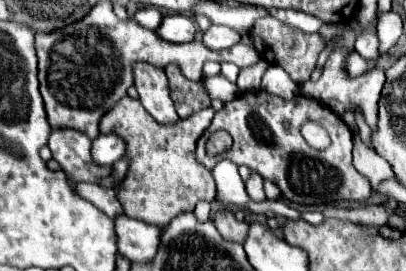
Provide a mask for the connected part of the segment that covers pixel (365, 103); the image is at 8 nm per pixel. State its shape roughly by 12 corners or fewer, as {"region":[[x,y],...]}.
{"region":[[334,47],[318,81],[300,94],[320,103],[358,103],[366,123],[378,119],[384,71],[350,77],[348,51]]}

